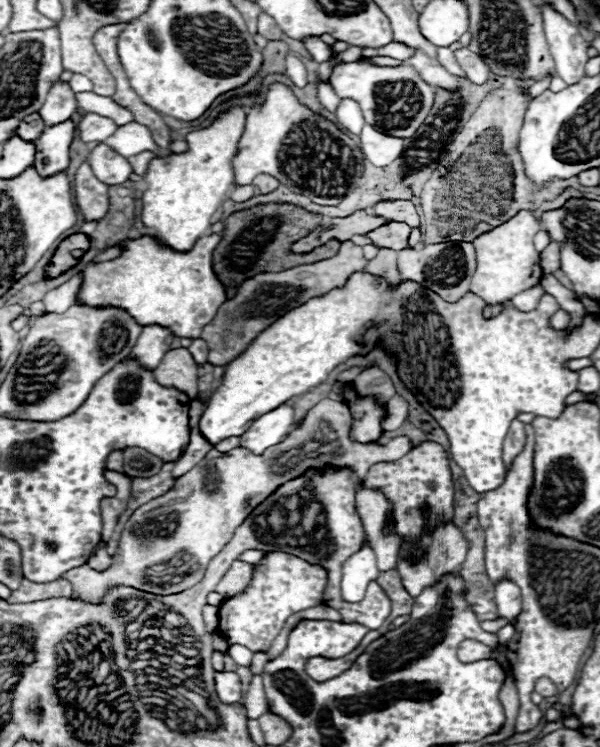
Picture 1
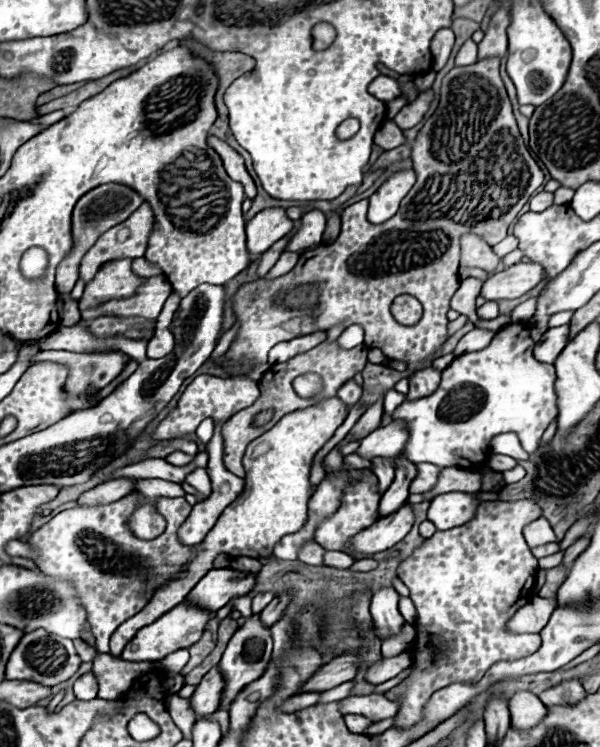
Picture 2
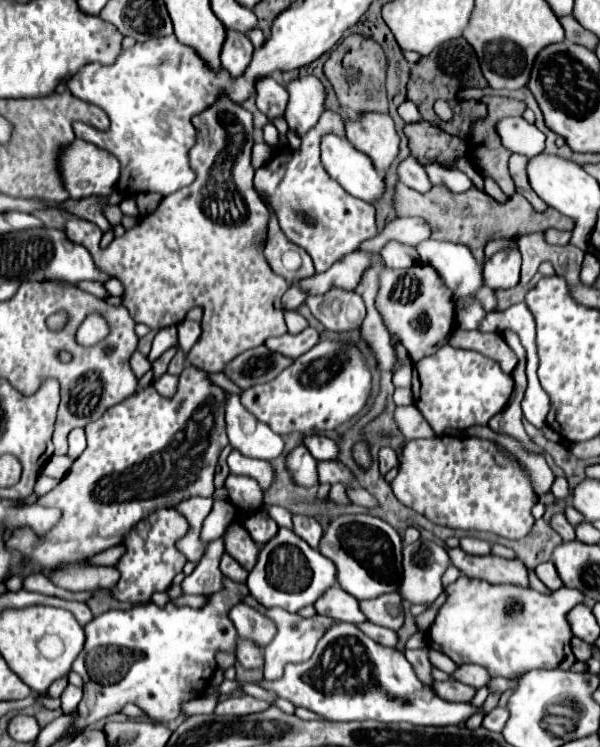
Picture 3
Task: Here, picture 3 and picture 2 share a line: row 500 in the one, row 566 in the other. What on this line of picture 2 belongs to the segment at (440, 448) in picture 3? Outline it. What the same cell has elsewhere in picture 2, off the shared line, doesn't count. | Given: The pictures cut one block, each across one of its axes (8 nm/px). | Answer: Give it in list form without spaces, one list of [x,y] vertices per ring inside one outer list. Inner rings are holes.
[[[496,500],[496,502],[480,502],[478,508],[476,508],[474,518],[472,518],[470,522],[466,522],[464,526],[458,526],[458,528],[450,528],[450,530],[444,530],[444,532],[436,532],[430,540],[426,540],[420,548],[416,548],[410,558],[406,558],[406,560],[400,564],[397,570],[398,577],[410,588],[410,598],[412,598],[412,602],[414,602],[414,606],[416,606],[416,612],[418,612],[418,618],[416,618],[418,636],[416,636],[416,646],[414,646],[414,650],[412,650],[412,666],[410,666],[410,668],[412,668],[412,674],[410,674],[404,682],[400,682],[396,688],[388,690],[388,694],[386,694],[390,700],[402,698],[402,706],[400,706],[400,710],[398,710],[398,714],[396,714],[396,724],[394,724],[394,728],[410,728],[410,726],[414,726],[414,724],[420,720],[422,708],[424,708],[424,704],[428,702],[430,694],[434,694],[436,690],[440,690],[440,688],[444,688],[444,686],[448,686],[448,684],[454,684],[454,682],[478,682],[478,678],[482,678],[482,674],[484,674],[484,672],[488,670],[488,666],[492,666],[494,662],[498,662],[498,660],[522,658],[522,656],[532,654],[534,650],[538,650],[538,646],[540,646],[540,642],[542,642],[542,640],[540,640],[540,634],[510,634],[510,632],[504,630],[508,618],[516,614],[514,610],[518,610],[518,608],[522,608],[522,606],[526,604],[526,602],[520,602],[520,600],[528,600],[528,598],[530,598],[530,592],[532,592],[534,582],[536,582],[538,560],[532,556],[532,552],[530,552],[530,548],[528,548],[528,544],[526,544],[526,540],[524,540],[524,534],[522,534],[524,526],[530,524],[532,520],[536,520],[536,518],[540,518],[540,510],[538,510],[536,502],[530,502],[530,500],[518,500],[518,502],[498,502],[498,500]]]

